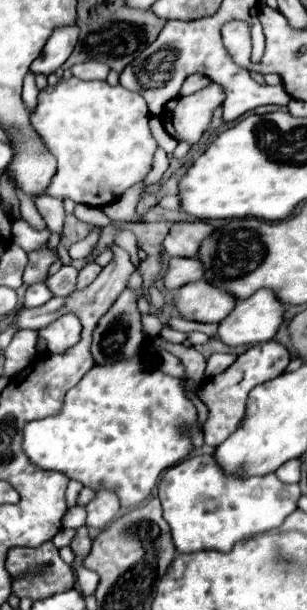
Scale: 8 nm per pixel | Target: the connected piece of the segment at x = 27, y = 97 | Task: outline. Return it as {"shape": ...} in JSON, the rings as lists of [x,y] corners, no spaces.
{"shape":[[[27,72],[25,82],[23,82],[23,102],[25,102],[25,106],[27,106],[29,110],[35,108],[35,104],[37,104],[37,94],[39,94],[39,90],[37,90],[37,86],[35,86],[35,74]]]}

